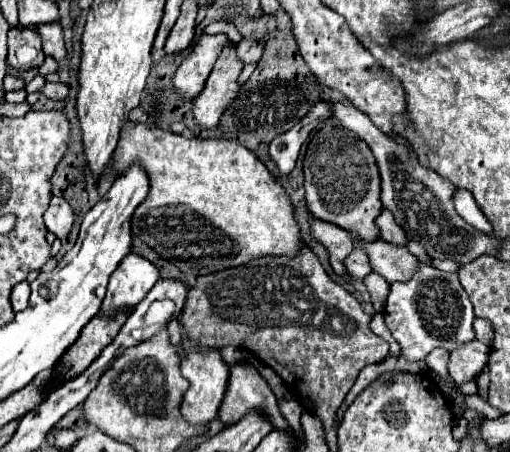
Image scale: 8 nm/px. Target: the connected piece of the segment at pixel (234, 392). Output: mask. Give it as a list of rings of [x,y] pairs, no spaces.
[[[245,361],[233,363],[229,365],[229,385],[219,407],[219,419],[231,425],[251,409],[265,411],[275,429],[287,429],[287,423],[277,409],[275,395],[259,371]]]

